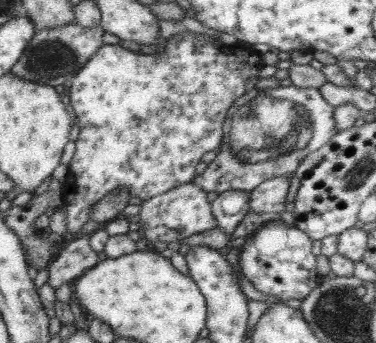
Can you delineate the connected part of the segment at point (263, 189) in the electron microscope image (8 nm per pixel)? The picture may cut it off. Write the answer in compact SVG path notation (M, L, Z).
M274 177L262 182L249 193L249 212L284 212L290 177Z

